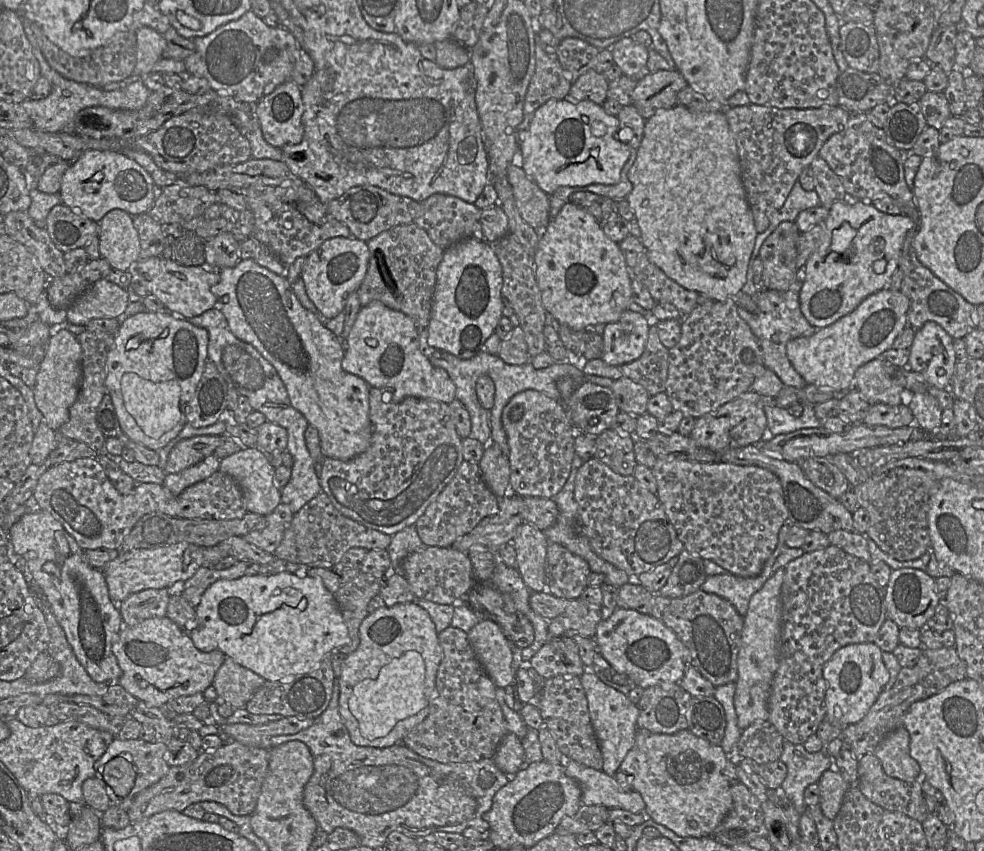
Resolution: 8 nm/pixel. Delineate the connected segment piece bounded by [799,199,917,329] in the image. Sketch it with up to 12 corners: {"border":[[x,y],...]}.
{"border":[[836,201],[804,266],[817,329],[888,287],[905,215]]}

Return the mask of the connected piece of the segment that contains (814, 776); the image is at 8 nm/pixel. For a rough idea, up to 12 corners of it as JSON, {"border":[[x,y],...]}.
{"border":[[785,741],[788,769],[781,788],[800,815],[806,788],[829,769],[840,772],[825,748],[811,753]]}

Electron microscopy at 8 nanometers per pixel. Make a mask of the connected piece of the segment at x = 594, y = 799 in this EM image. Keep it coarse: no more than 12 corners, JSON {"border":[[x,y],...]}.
{"border":[[565,759],[564,771],[580,786],[583,805],[643,812],[637,791],[614,776]]}

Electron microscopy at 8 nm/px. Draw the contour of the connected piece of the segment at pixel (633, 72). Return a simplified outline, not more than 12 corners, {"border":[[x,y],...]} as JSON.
{"border":[[625,37],[610,48],[622,73],[646,72],[648,48]]}

